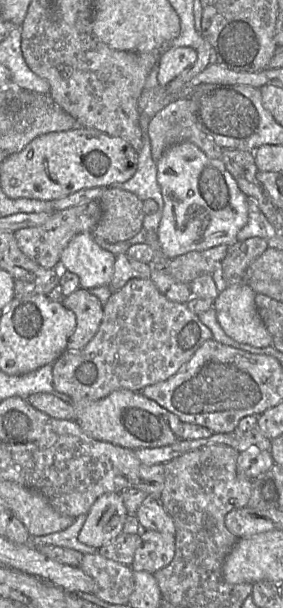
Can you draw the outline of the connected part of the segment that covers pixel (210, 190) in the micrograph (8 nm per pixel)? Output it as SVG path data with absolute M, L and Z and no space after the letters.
M181 142L168 147L162 154L161 158L156 162L157 181L161 189L163 198L163 212L157 229L157 239L160 244L160 249L168 259L174 259L177 256L183 255L191 251L202 252L206 249L216 247L221 244L231 245L237 242L238 232L247 224L249 218L247 197L240 191L235 179L226 170L225 165L220 159L210 159L196 145L190 142Z

